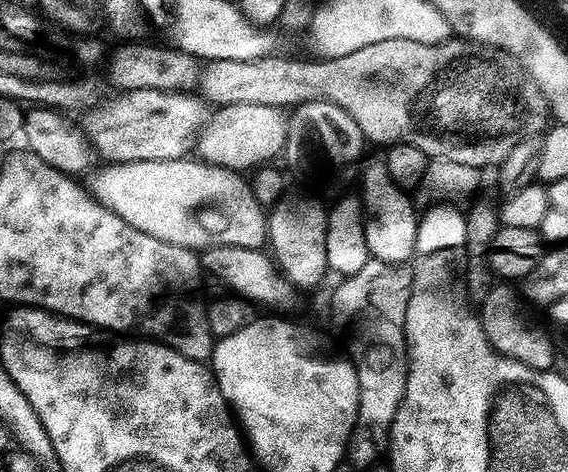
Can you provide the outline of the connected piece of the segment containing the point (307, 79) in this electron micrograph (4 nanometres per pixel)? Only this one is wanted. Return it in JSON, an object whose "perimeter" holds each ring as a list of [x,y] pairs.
{"perimeter":[[[389,39],[361,47],[342,58],[276,60],[207,62],[200,71],[199,96],[212,107],[238,103],[297,107],[305,101],[325,100],[352,115],[369,142],[377,141],[381,147],[418,147],[429,159],[453,161],[481,171],[487,170],[487,165],[499,167],[514,147],[539,138],[550,125],[547,100],[523,67],[506,50],[469,40],[449,39],[427,45],[410,39]]]}

